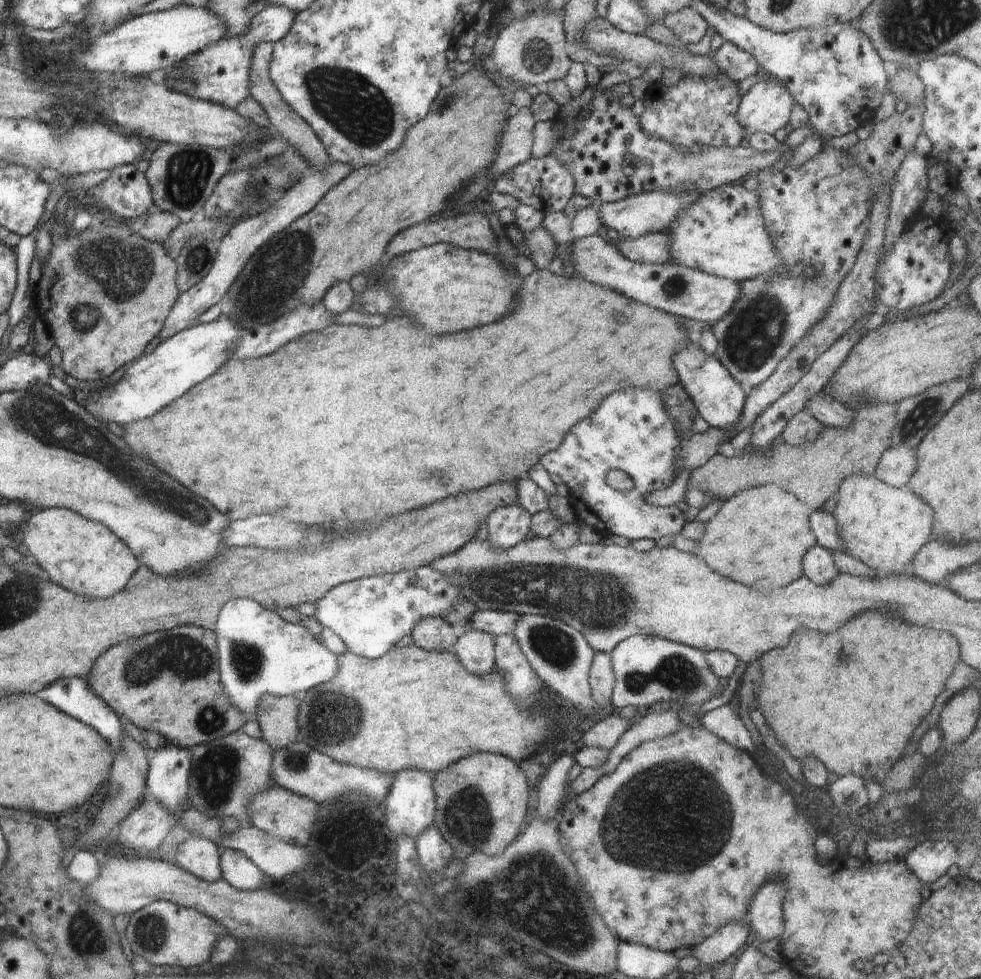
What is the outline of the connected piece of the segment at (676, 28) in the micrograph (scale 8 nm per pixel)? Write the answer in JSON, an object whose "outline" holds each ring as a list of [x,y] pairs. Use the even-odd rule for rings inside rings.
{"outline":[[[692,6],[667,14],[662,23],[685,44],[695,44],[706,34],[709,25]]]}

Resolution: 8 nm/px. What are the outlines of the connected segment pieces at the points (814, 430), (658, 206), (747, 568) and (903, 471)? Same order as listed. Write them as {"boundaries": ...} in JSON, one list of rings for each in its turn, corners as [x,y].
{"boundaries":[[[[805,409],[788,421],[782,432],[782,441],[788,445],[807,444],[815,441],[824,429],[825,426]]],[[[658,189],[658,192],[633,194],[613,203],[598,204],[598,216],[600,216],[604,229],[614,228],[623,239],[638,238],[648,232],[659,233],[664,228],[668,228],[668,224],[672,224],[676,214],[682,212],[692,202],[696,202],[700,195],[700,192],[676,194],[676,192],[660,189]]],[[[776,484],[737,492],[725,500],[716,516],[706,523],[696,554],[710,564],[714,572],[750,588],[782,586],[799,579],[804,576],[804,554],[817,543],[808,524],[806,506],[796,498],[798,495]]],[[[903,442],[894,444],[882,453],[874,476],[888,486],[905,488],[912,474],[916,472],[916,464],[918,458],[914,448],[906,446]]]]}

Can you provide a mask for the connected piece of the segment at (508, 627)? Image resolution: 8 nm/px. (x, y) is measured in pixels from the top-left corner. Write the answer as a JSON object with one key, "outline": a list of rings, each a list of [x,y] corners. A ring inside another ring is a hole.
{"outline":[[[477,609],[470,618],[470,629],[486,632],[491,636],[512,635],[519,614],[515,612],[493,611],[490,609]]]}

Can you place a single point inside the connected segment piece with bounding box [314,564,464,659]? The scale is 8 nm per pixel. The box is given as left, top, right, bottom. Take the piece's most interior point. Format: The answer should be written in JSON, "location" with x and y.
{"location":[370,615]}

